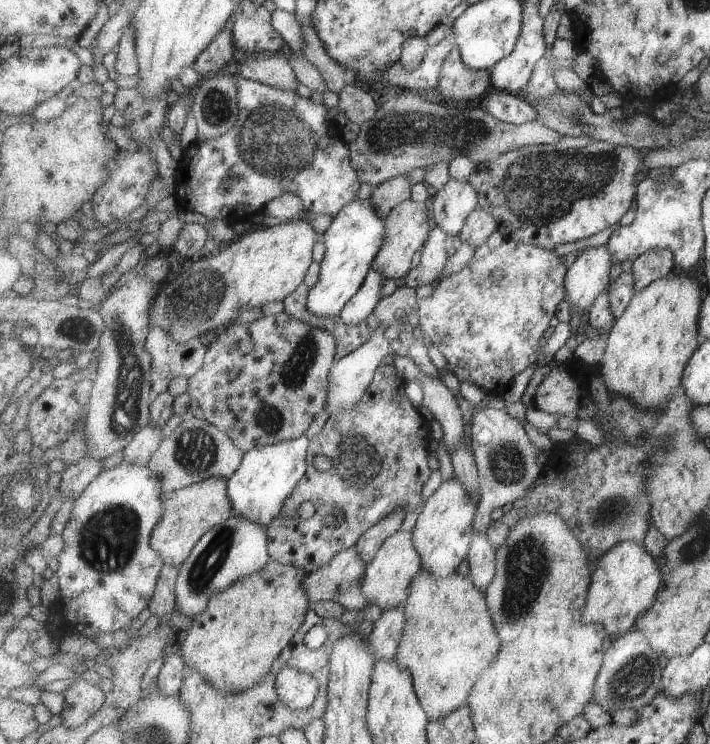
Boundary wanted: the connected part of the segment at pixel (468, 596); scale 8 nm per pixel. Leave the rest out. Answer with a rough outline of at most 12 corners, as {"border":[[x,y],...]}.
{"border":[[413,579],[395,660],[428,719],[468,704],[501,652],[485,592]]}

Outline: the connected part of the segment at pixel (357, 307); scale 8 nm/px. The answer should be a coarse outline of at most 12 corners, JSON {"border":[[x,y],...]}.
{"border":[[372,269],[341,311],[349,326],[373,316],[379,302],[397,289],[395,279]]}

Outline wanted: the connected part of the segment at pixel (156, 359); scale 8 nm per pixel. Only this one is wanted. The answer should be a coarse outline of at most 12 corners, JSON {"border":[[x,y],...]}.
{"border":[[150,328],[146,347],[155,374],[195,376],[208,351],[199,338],[180,343]]}

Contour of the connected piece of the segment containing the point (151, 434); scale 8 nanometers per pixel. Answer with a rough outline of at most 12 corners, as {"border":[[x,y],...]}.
{"border":[[147,426],[123,450],[123,460],[147,467],[162,443]]}

